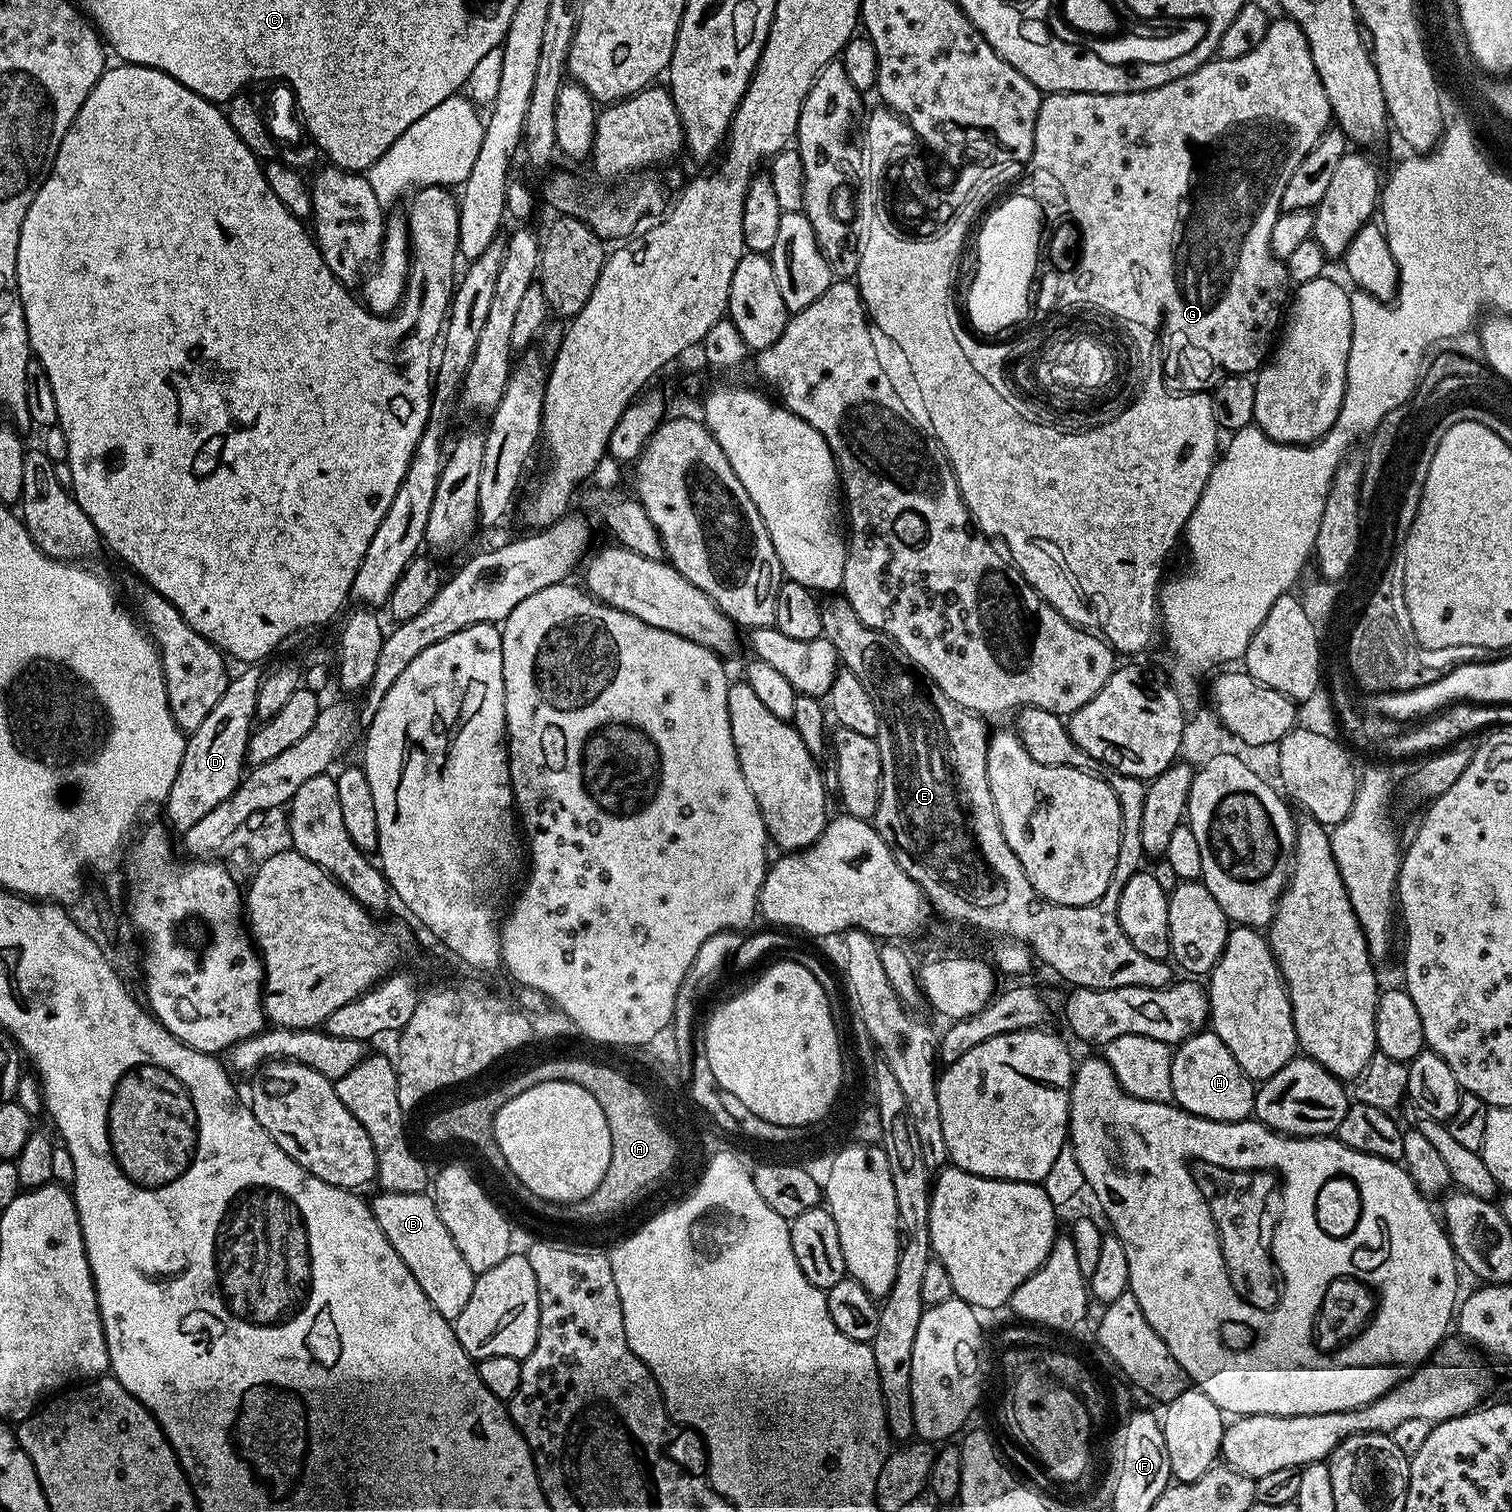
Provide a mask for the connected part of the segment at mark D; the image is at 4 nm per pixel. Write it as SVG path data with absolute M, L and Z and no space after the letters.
M250 666L247 668L250 669L240 673L237 677L235 675L229 681L222 698L219 699L217 706L214 706L209 717L198 726L198 730L189 733L185 741L182 766L179 767L174 785L171 786L168 798L164 802L166 816L171 826L177 830L177 833L183 834L191 826L194 826L195 822L198 822L203 815L214 810L214 807L218 806L219 802L224 802L243 780L249 738L254 730L254 723L257 717L258 690L262 681L262 672L256 669L259 667Z

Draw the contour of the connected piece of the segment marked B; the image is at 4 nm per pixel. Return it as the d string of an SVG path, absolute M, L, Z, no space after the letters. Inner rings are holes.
M381 1191L380 1196L371 1197L370 1207L382 1234L398 1250L398 1258L406 1262L410 1274L418 1286L422 1286L422 1294L430 1298L430 1306L442 1314L449 1322L454 1322L458 1314L462 1314L466 1302L474 1291L477 1273L466 1266L466 1258L462 1258L462 1250L454 1246L454 1238L450 1238L450 1230L442 1226L442 1218L438 1218L436 1201L428 1194L394 1194Z

